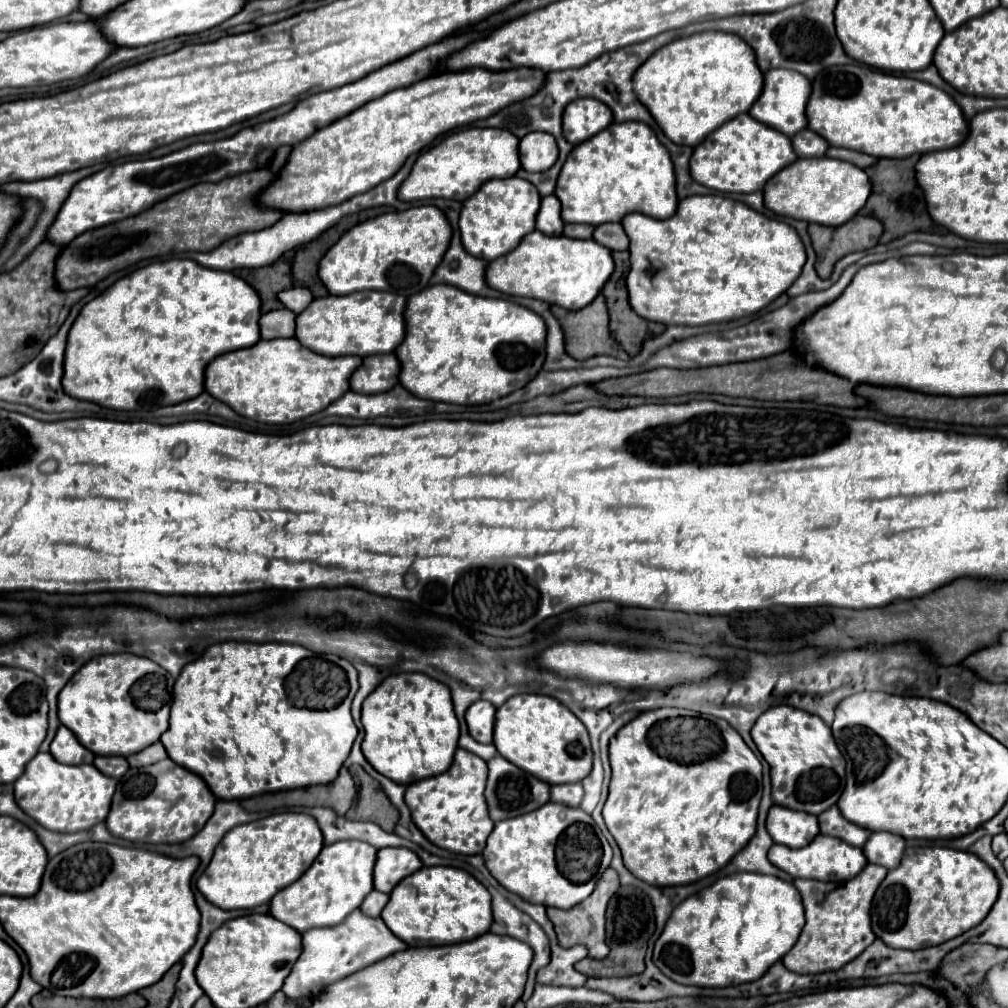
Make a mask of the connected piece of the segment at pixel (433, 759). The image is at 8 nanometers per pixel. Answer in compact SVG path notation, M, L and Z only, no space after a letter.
M391 675L363 703L363 755L381 775L409 785L447 771L459 741L459 721L453 711L449 687L423 675Z

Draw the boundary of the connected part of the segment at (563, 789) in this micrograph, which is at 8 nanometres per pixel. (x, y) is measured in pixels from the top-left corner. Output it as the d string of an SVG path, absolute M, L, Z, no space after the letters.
M569 783L569 785L553 785L551 787L551 801L561 803L567 807L579 807L583 799L583 785L581 783Z

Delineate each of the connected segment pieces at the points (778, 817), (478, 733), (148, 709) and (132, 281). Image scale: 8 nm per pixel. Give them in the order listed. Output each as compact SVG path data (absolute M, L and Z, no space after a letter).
M773 805L767 815L767 831L775 843L801 849L819 833L819 823L815 815Z
M475 701L467 713L469 733L479 743L493 743L493 727L495 727L495 713L497 709L489 701Z
M113 653L93 657L85 667L81 667L69 683L59 693L59 719L65 727L69 727L89 751L95 755L121 755L129 757L149 743L157 741L161 733L169 729L169 703L171 703L171 683L167 685L167 671L153 663L147 657L131 655L131 653Z
M167 259L139 267L83 305L67 339L63 391L75 399L119 411L153 411L193 399L205 389L203 371L209 361L259 341L259 307L259 295L243 279L201 267L191 259Z

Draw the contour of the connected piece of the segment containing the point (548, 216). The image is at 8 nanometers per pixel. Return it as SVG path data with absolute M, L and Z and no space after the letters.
M547 195L541 199L541 207L537 211L535 229L545 235L561 235L563 221L561 221L561 203L555 195Z

